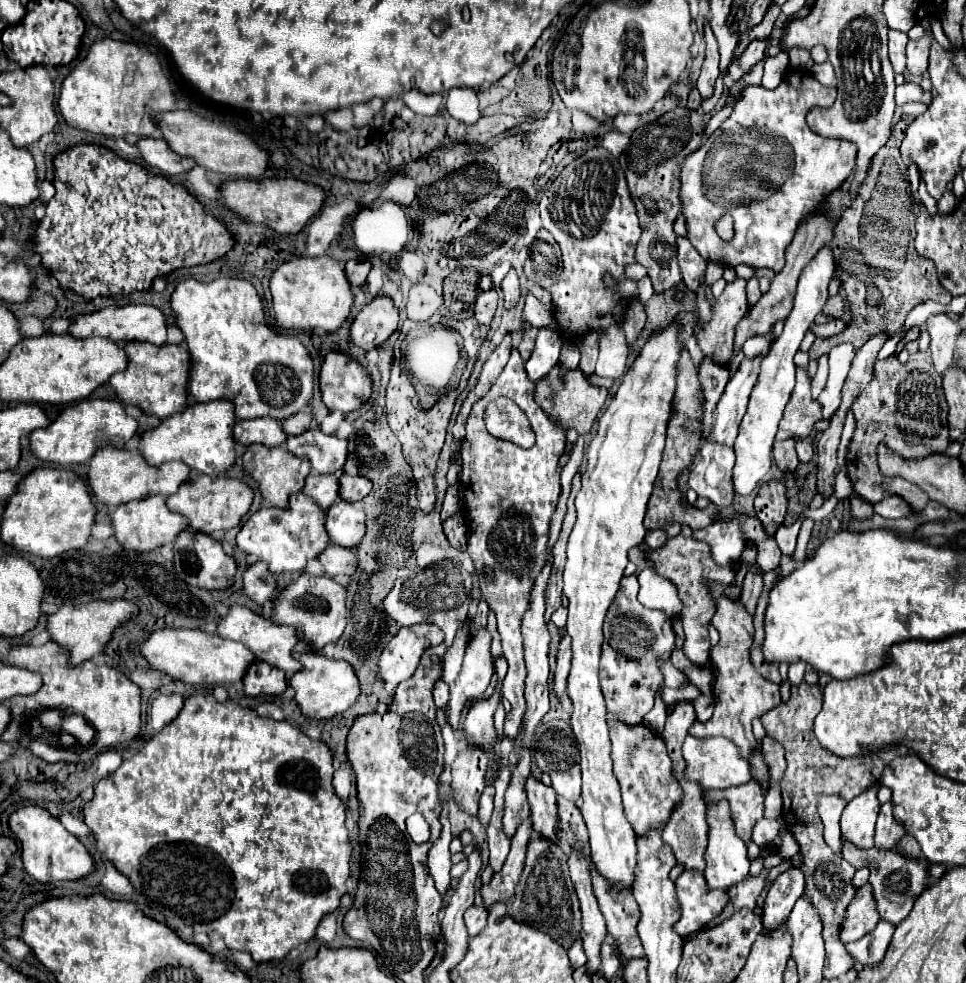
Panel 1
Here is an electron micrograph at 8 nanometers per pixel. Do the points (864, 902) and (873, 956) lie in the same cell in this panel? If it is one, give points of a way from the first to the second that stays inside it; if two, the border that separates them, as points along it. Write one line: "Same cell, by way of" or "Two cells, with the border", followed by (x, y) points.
Two cells, with the border (846, 944), (858, 941), (863, 935), (867, 935), (869, 931), (873, 931), (880, 920)

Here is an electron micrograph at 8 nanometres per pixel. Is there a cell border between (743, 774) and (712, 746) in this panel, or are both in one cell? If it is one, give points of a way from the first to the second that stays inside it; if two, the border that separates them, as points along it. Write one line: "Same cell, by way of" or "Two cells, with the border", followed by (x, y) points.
Same cell, by way of (727, 760)

